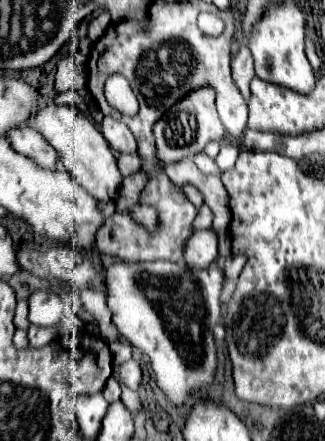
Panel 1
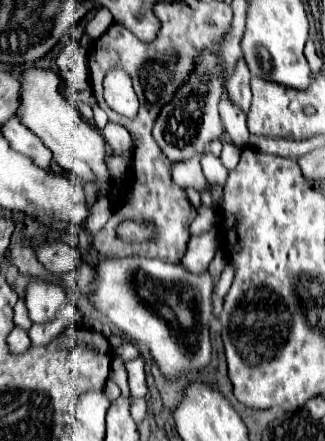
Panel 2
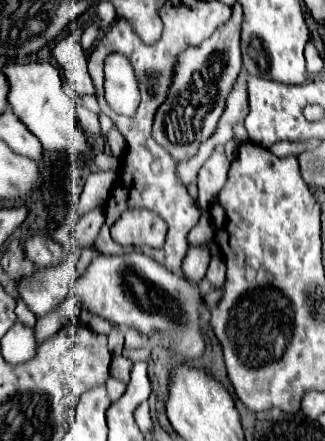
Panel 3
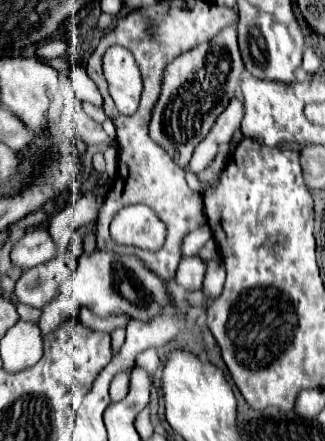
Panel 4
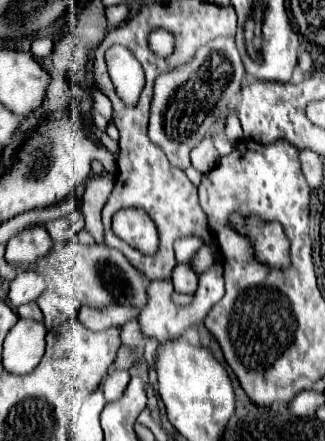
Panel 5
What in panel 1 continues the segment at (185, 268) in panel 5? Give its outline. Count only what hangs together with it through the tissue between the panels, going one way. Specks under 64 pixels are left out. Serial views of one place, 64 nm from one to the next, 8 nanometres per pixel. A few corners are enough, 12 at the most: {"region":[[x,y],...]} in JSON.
{"region":[[198,230],[190,236],[184,260],[206,268],[218,256],[218,234]]}

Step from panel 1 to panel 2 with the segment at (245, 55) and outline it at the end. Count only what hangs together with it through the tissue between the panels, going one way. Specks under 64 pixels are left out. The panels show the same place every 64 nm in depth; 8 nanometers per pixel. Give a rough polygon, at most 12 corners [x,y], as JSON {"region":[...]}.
{"region":[[244,60],[228,78],[232,104],[248,112],[250,70]]}

